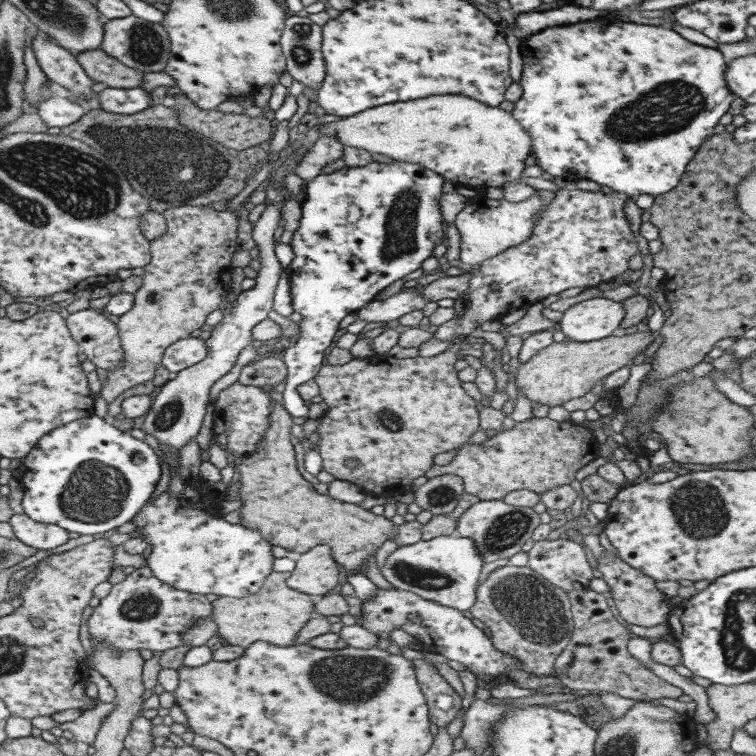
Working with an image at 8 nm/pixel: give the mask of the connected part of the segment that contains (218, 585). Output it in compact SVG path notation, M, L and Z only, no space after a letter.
M186 480L185 489L176 496L168 490L161 493L154 501L146 502L142 510L133 518L135 530L140 530L141 537L152 545L152 555L149 566L152 574L162 582L186 590L192 594L217 594L219 597L247 598L256 594L268 574L272 572L272 543L262 537L262 533L254 527L232 524L224 519L218 510L218 500L214 501L214 489L201 480Z

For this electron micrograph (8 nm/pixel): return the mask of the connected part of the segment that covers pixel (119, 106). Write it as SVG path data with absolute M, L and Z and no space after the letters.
M106 87L96 99L100 104L100 110L118 114L139 113L152 106L151 92L142 87L129 89Z

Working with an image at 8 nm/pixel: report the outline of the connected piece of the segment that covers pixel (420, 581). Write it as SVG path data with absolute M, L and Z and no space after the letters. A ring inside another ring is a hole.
M448 535L399 546L386 558L384 566L380 566L380 572L395 588L463 612L476 603L478 578L483 564L484 559L472 538Z

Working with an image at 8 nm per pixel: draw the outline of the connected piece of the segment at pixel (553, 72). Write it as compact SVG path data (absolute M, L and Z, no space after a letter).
M596 20L596 22L580 22L572 26L544 28L522 38L521 44L524 66L519 83L523 93L510 113L531 135L532 155L538 159L536 165L553 177L566 178L571 182L581 179L594 181L628 197L637 198L641 194L647 194L656 198L675 189L698 148L714 135L714 128L720 122L720 118L730 110L730 104L736 100L736 95L732 93L724 79L727 63L722 52L716 48L690 42L670 27L644 26L644 24L620 22L620 20L608 20L608 22Z

